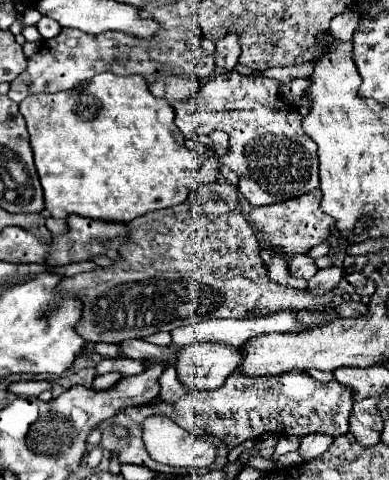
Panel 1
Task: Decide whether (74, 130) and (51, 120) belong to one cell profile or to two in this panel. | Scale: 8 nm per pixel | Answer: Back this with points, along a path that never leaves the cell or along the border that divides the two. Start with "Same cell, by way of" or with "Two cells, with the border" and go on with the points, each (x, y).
Same cell, by way of (56, 117)

